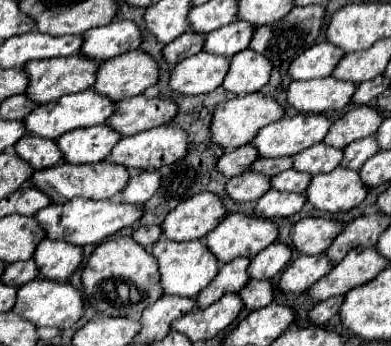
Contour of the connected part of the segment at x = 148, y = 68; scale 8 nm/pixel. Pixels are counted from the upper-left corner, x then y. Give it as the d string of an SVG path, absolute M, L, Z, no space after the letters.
M131 50L99 66L95 90L113 102L139 96L159 80L159 64L143 50Z

